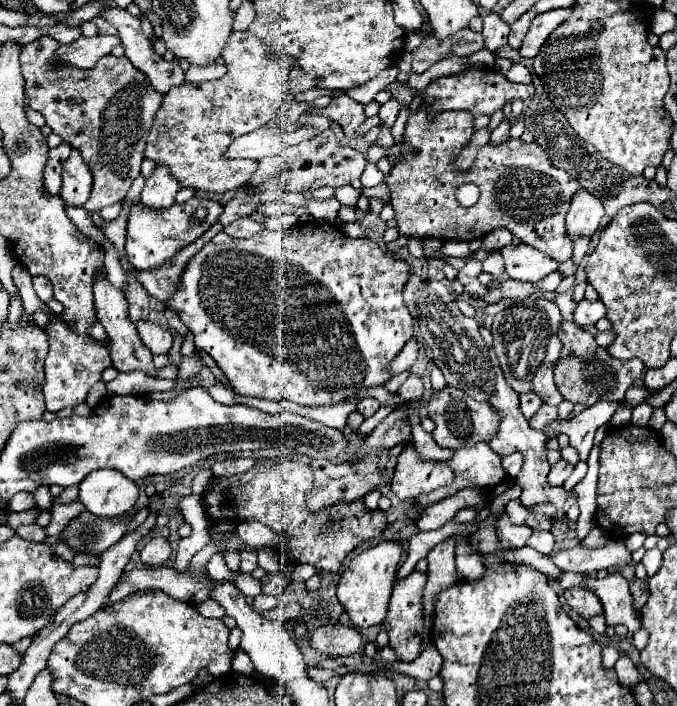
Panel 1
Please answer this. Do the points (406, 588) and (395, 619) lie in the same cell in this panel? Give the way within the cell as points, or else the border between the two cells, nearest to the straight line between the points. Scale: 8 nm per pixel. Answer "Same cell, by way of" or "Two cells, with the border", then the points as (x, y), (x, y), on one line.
Same cell, by way of (395, 604)

